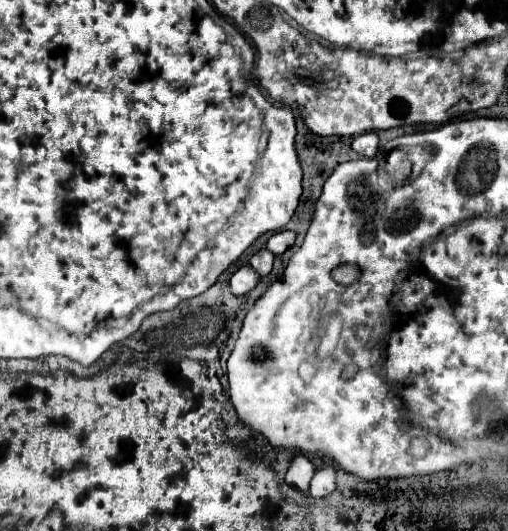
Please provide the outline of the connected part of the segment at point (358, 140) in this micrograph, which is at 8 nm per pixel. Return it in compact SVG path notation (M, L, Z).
M361 133L353 139L353 151L357 151L361 157L373 157L377 153L377 135L375 133Z

